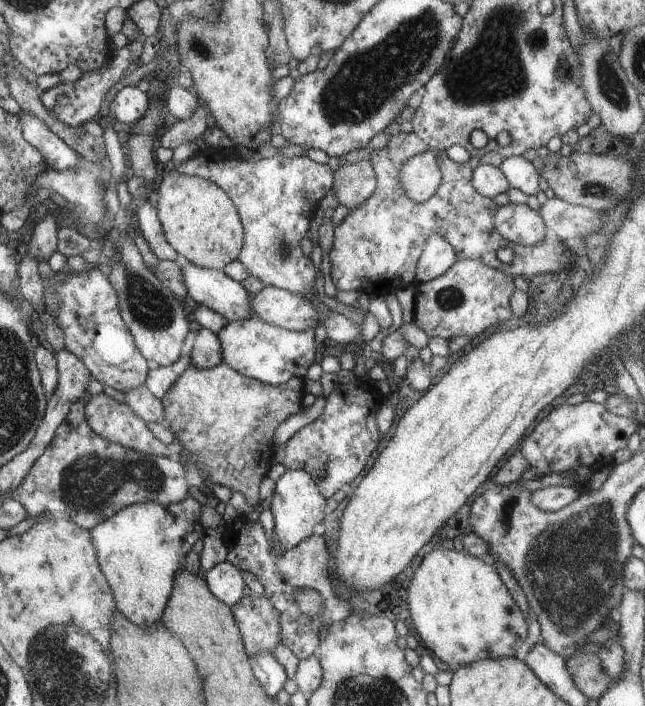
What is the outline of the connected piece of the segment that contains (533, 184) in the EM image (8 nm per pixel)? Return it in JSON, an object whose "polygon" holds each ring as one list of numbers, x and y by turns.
{"polygon":[[523,155,507,157,499,167,511,188,518,188,528,196,535,197,541,191,540,174,536,172,530,161,524,159]]}

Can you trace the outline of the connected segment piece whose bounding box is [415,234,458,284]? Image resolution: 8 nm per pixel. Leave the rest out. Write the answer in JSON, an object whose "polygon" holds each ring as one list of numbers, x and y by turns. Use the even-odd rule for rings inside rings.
{"polygon":[[430,234,425,250,417,265,416,284,424,284,444,274,456,261,454,248,440,238,438,234]]}

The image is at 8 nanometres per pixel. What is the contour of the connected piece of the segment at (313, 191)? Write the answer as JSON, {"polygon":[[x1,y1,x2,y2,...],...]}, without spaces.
{"polygon":[[201,150,186,162,174,166,178,174,199,176,215,182,226,192,236,205,242,221,242,250,237,260,242,262,248,274,256,276,266,285,281,287,294,294,305,295,314,302,321,311,321,322,326,328,327,337,338,344,347,346,364,345,361,326,356,326,346,316,332,312,324,306,320,296,314,290,316,272,314,264,302,252,302,238,307,236,310,218,318,206,318,202,332,190,332,170,327,164,316,164,307,156,286,157,275,155,263,158,258,162,236,160,236,158,210,158]]}

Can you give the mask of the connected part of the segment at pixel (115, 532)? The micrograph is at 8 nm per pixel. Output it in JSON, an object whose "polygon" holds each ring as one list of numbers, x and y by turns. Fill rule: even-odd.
{"polygon":[[193,496,168,506,142,502,126,506,90,530,101,570,112,589,116,606,130,622,150,630,162,622,177,571,182,568,192,544,205,537,201,508]]}

